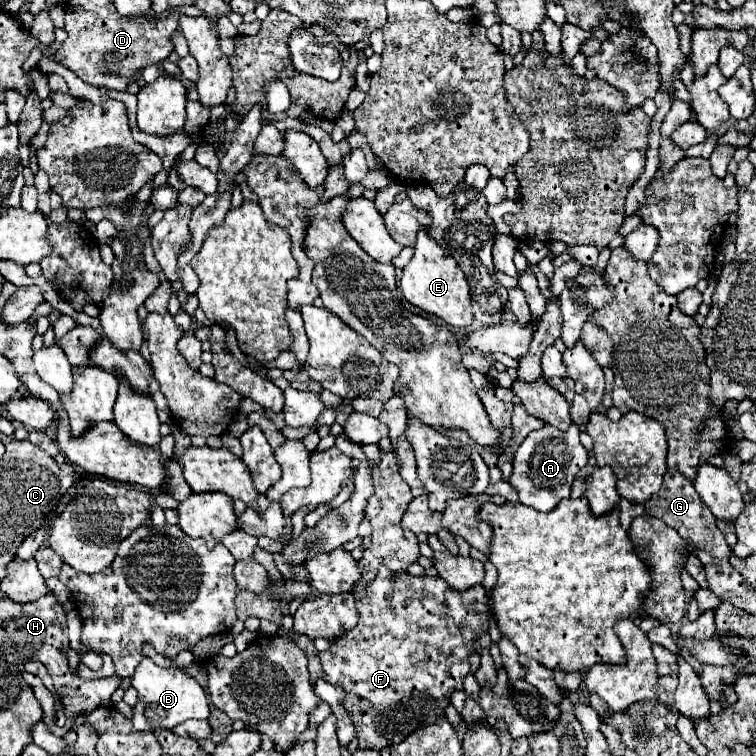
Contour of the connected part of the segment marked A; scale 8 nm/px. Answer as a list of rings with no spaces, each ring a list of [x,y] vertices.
[[[544,425],[542,429],[532,431],[518,447],[514,459],[514,471],[508,483],[516,489],[520,503],[546,513],[554,509],[562,499],[570,497],[572,481],[586,463],[588,463],[588,451],[580,443],[578,425],[570,425],[566,433],[552,429],[552,425]]]

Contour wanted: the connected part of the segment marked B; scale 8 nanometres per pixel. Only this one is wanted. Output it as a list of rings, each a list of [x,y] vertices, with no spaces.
[[[144,657],[136,667],[132,677],[132,687],[138,691],[138,703],[134,705],[132,723],[138,731],[156,731],[156,729],[174,729],[186,719],[208,719],[208,699],[204,689],[190,679],[182,669],[164,669]]]

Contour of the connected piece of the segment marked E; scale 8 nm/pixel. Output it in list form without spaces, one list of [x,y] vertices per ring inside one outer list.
[[[426,231],[418,233],[418,241],[414,247],[412,261],[402,269],[400,289],[408,303],[422,309],[424,313],[432,313],[454,327],[468,327],[474,319],[472,313],[472,301],[470,301],[470,287],[466,283],[466,277],[454,257],[436,245]]]

